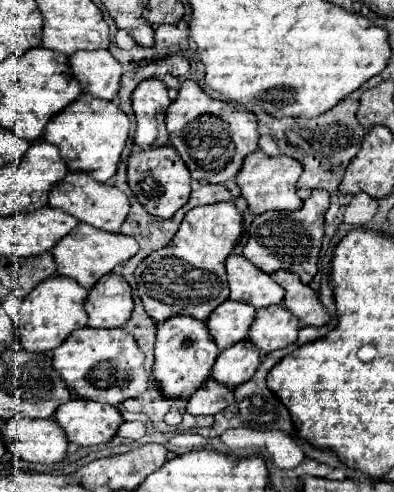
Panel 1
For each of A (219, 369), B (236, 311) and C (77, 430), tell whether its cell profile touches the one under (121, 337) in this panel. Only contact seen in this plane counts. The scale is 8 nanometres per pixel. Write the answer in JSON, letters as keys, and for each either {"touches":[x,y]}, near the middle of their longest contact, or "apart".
{"A":"apart","B":"apart","C":{"touches":[95,401]}}

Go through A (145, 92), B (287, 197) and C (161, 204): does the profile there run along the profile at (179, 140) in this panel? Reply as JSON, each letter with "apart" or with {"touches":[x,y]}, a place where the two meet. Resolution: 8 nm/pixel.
{"A":{"touches":[165,123]},"B":{"touches":[242,161]},"C":{"touches":[182,161]}}

